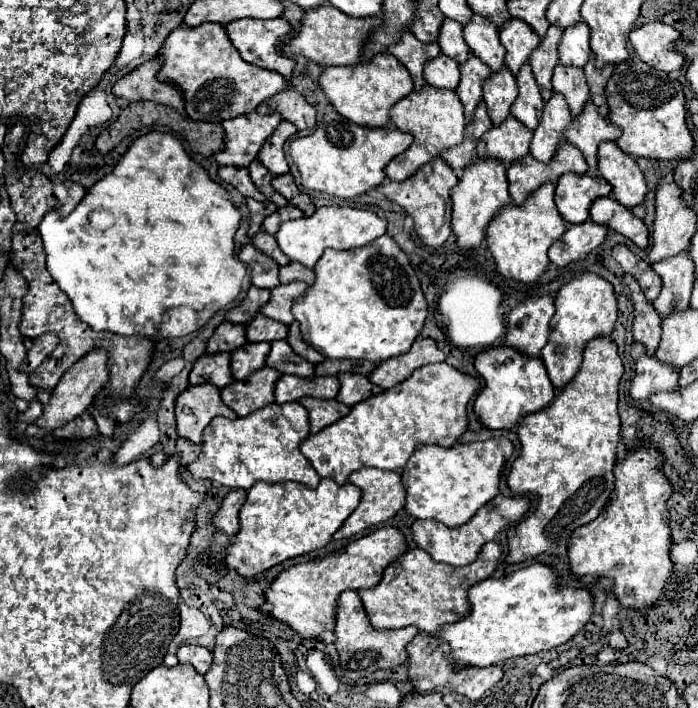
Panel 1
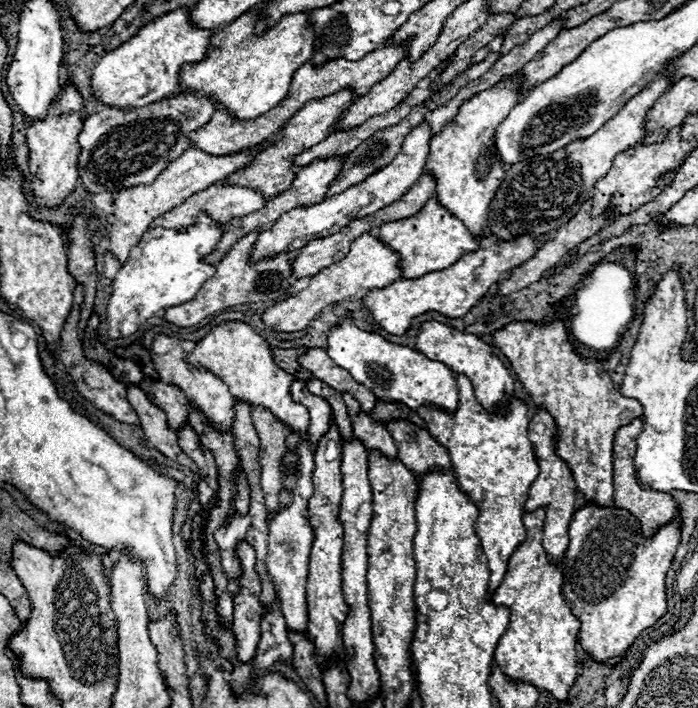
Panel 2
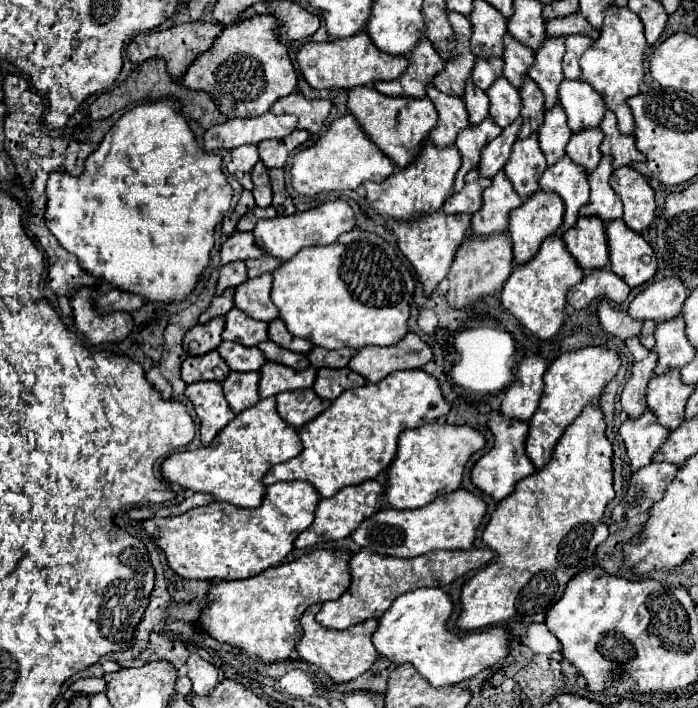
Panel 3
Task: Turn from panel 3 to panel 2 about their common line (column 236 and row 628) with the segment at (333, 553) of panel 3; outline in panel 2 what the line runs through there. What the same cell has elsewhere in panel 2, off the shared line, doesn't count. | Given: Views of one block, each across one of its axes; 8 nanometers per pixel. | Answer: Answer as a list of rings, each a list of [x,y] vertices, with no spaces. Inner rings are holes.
[[[588,504],[580,508],[568,528],[568,550],[562,558],[562,596],[568,602],[570,608],[574,608],[574,614],[582,622],[578,644],[596,660],[596,662],[608,662],[610,658],[622,656],[636,636],[644,632],[646,628],[654,626],[664,614],[666,614],[666,588],[664,578],[670,570],[670,564],[674,560],[676,546],[680,542],[680,524],[670,522],[660,528],[652,538],[642,538],[638,520],[630,516],[622,508],[600,508],[594,504]]]

